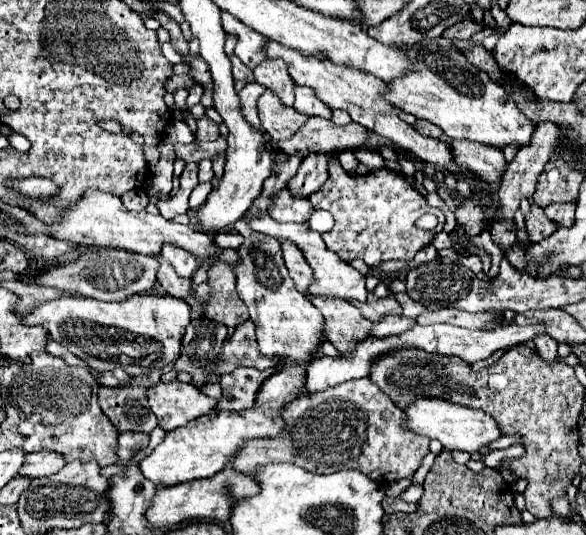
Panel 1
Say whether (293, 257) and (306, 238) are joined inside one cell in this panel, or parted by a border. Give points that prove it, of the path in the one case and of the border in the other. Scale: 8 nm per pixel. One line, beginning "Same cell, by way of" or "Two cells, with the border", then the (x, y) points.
Two cells, with the border (277, 239), (284, 238), (295, 241), (300, 246), (300, 249), (303, 249), (304, 255), (307, 257), (308, 263), (312, 266), (315, 275)

